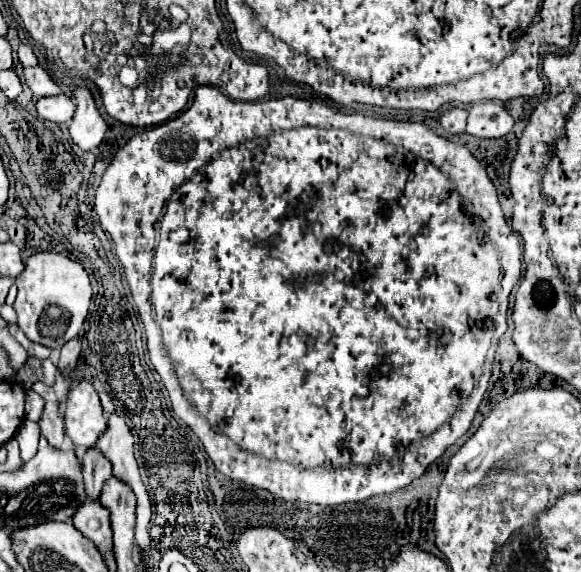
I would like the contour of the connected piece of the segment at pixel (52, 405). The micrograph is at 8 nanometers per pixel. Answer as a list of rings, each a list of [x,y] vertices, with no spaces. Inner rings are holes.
[[[34,385],[32,387],[38,395],[44,397],[46,405],[44,405],[44,413],[38,421],[40,425],[40,433],[46,437],[48,443],[52,443],[56,449],[60,449],[64,445],[64,423],[58,417],[58,399],[52,391],[52,387],[48,385]]]

